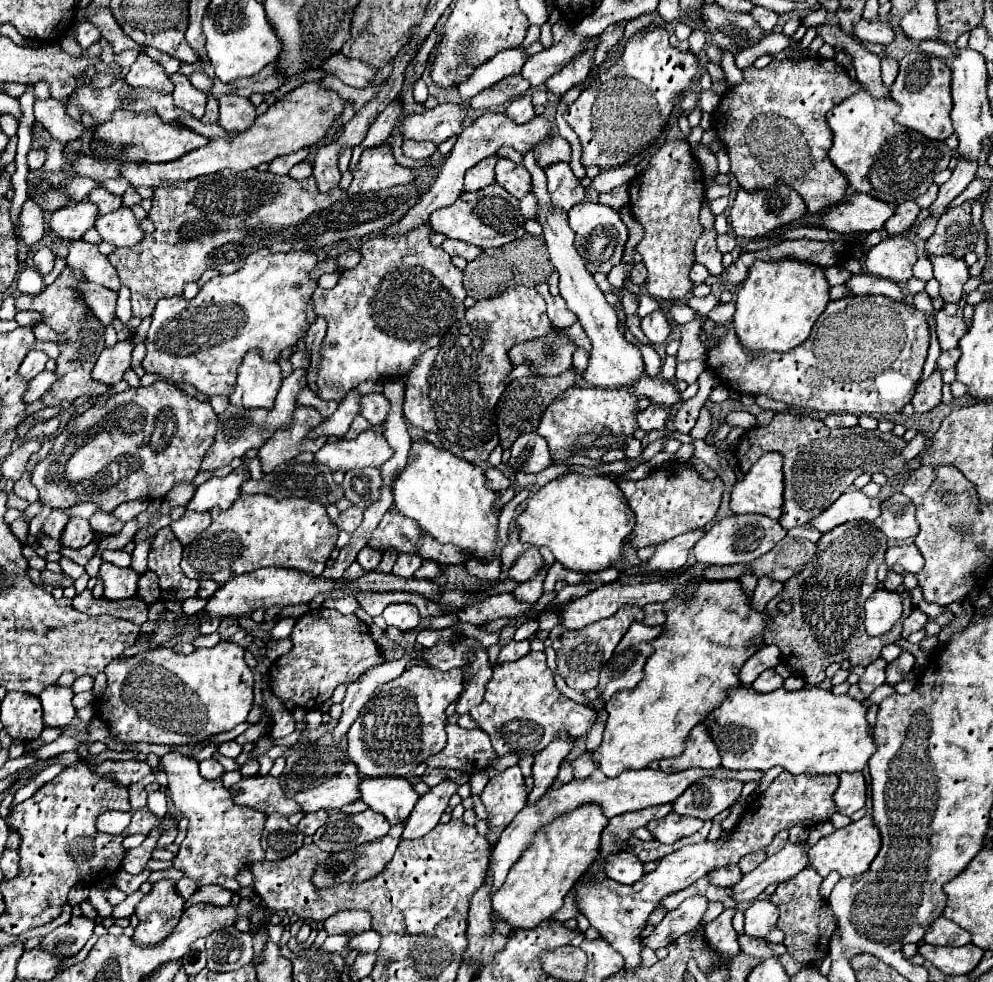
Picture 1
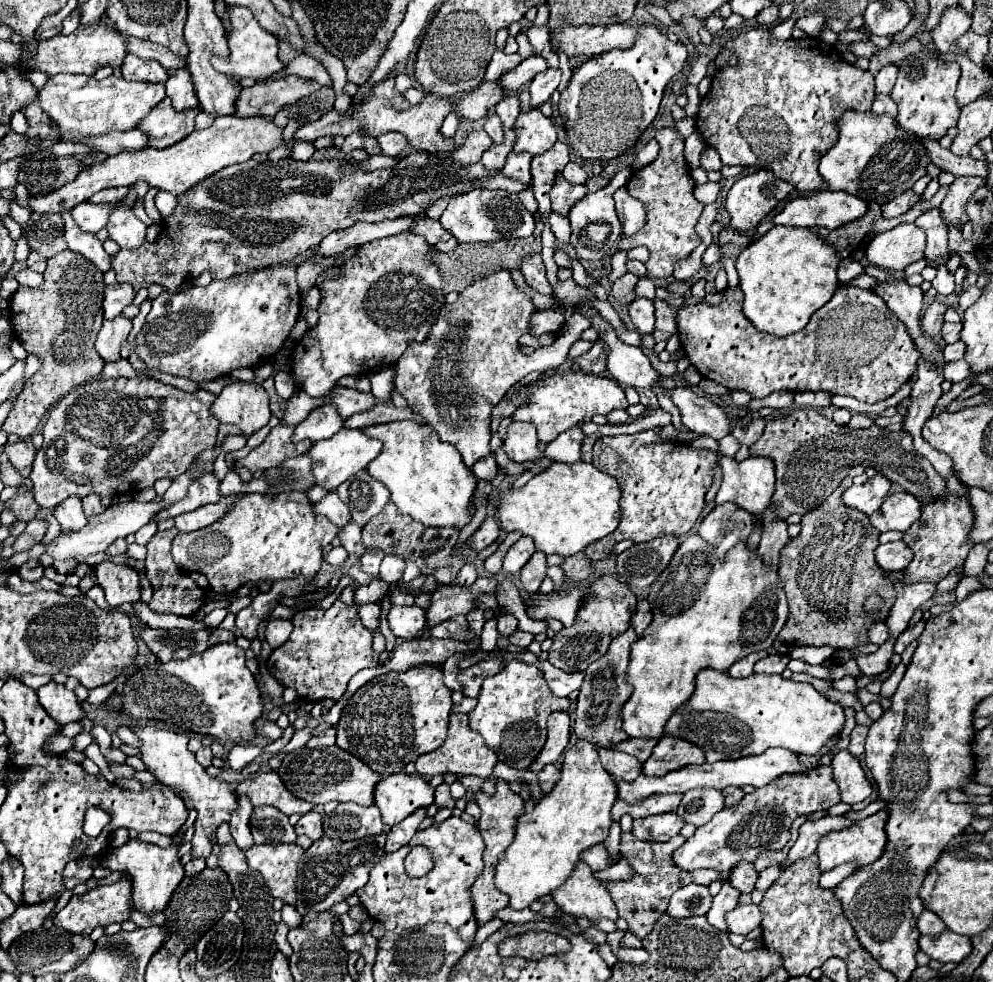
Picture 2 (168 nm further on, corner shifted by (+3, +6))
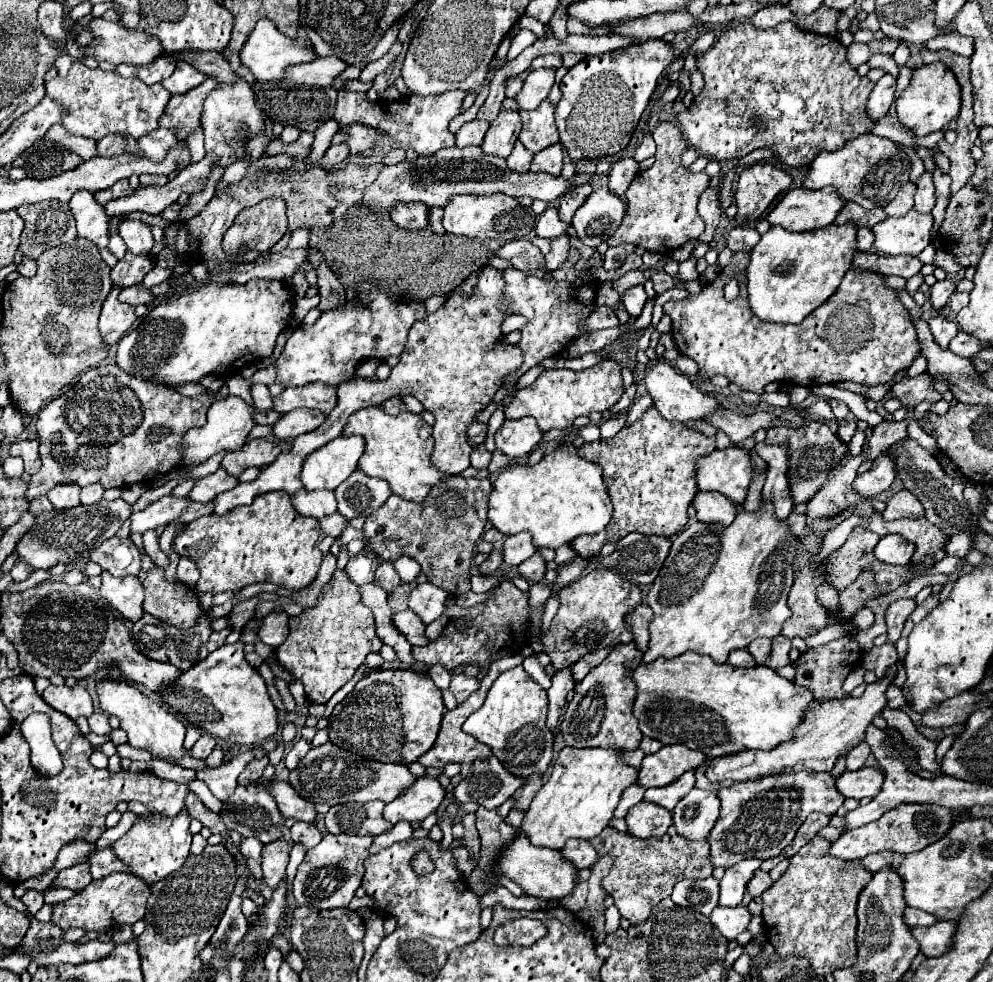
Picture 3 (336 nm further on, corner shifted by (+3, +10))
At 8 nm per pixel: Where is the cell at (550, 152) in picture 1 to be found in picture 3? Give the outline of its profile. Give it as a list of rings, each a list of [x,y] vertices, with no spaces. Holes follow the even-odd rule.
[[[553,144],[535,154],[531,172],[547,172],[551,176],[559,176],[561,166],[563,166],[563,148],[561,144]]]

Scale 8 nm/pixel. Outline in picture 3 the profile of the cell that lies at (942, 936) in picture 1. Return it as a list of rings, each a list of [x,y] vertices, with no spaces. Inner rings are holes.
[[[905,908],[905,924],[909,928],[913,926],[929,926],[929,924],[935,924],[937,918],[929,912],[923,912],[923,910],[917,910],[917,908]]]

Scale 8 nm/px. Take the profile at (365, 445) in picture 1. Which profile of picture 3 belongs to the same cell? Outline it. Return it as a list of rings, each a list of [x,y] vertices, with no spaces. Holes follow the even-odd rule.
[[[339,436],[339,438],[331,440],[329,444],[321,446],[319,450],[315,450],[313,454],[309,454],[303,464],[303,472],[301,472],[305,490],[319,490],[319,488],[335,490],[349,474],[353,474],[357,470],[357,462],[359,462],[363,450],[365,450],[365,440],[361,436]]]

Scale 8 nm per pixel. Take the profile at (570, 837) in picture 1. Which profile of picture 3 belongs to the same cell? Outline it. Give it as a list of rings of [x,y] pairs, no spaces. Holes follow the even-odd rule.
[[[569,748],[559,752],[553,772],[541,786],[525,814],[521,830],[531,844],[545,848],[563,848],[569,838],[595,838],[613,818],[625,788],[637,782],[637,768],[625,764],[617,748]]]

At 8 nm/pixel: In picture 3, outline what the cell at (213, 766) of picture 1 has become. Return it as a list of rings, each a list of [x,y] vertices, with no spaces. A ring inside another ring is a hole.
[[[203,734],[203,736],[193,744],[193,748],[191,748],[191,756],[193,756],[193,758],[201,758],[201,760],[205,760],[205,758],[213,752],[215,744],[217,744],[217,738],[213,738],[211,734]]]

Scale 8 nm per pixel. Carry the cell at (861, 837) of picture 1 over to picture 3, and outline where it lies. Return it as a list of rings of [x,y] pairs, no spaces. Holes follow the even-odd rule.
[[[899,804],[899,808],[893,808],[881,816],[881,820],[875,820],[873,824],[865,824],[861,828],[843,832],[831,846],[831,854],[841,860],[859,860],[865,854],[877,854],[877,852],[917,852],[945,836],[949,828],[953,826],[953,812],[949,808],[937,806],[937,804]]]

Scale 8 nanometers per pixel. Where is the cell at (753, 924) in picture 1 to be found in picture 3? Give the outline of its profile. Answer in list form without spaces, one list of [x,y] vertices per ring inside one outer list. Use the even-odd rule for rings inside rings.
[[[717,906],[709,918],[713,926],[721,932],[721,936],[725,936],[727,940],[733,940],[737,934],[741,934],[747,928],[751,920],[751,912],[745,906],[735,906],[735,908]]]

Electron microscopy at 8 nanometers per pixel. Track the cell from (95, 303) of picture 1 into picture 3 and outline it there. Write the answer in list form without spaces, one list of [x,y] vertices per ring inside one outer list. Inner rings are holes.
[[[139,284],[139,286],[131,286],[131,288],[123,288],[121,294],[119,294],[119,300],[133,304],[133,306],[139,306],[139,304],[147,306],[155,300],[155,296],[143,284]]]

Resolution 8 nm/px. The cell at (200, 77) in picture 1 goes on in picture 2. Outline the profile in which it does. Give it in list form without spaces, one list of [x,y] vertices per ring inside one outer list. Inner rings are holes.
[[[285,76],[275,82],[255,84],[251,88],[243,88],[239,98],[235,100],[235,116],[269,116],[273,118],[275,112],[285,106],[293,104],[295,100],[309,96],[311,92],[319,90],[317,82],[307,82],[299,76]]]

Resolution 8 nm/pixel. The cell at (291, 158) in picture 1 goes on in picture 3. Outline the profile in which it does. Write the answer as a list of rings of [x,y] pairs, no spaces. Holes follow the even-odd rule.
[[[339,90],[337,108],[335,108],[335,120],[339,126],[351,126],[351,124],[363,124],[371,128],[379,128],[387,132],[393,140],[399,144],[415,150],[419,156],[431,156],[441,148],[455,146],[455,136],[449,132],[449,122],[461,112],[461,104],[467,92],[453,90],[443,92],[435,96],[409,96],[399,102],[369,102],[365,98],[365,92],[345,92]]]

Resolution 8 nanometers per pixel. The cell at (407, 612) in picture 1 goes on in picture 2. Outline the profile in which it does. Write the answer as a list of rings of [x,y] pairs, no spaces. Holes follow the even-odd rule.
[[[393,604],[387,614],[387,622],[397,638],[411,640],[425,628],[425,610],[415,604],[413,606]]]

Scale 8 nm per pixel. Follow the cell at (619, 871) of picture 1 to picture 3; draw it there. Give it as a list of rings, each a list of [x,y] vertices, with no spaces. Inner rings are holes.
[[[569,840],[569,844],[561,848],[561,856],[565,856],[565,860],[575,864],[575,868],[579,870],[589,868],[589,864],[597,860],[597,852],[587,840]]]

